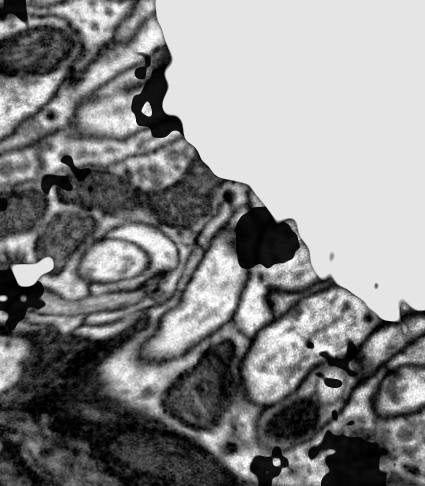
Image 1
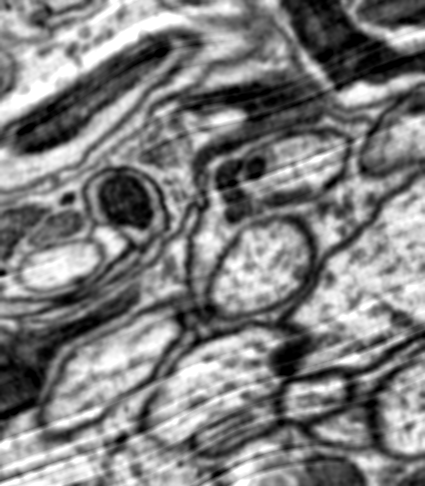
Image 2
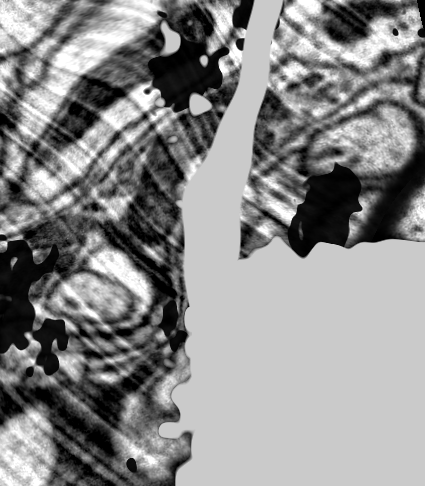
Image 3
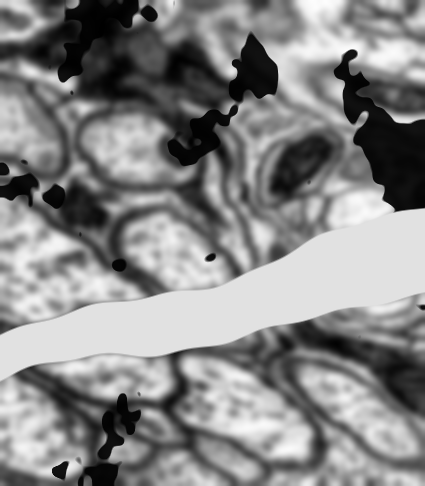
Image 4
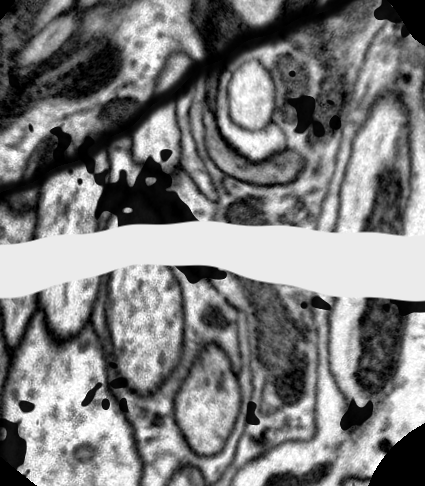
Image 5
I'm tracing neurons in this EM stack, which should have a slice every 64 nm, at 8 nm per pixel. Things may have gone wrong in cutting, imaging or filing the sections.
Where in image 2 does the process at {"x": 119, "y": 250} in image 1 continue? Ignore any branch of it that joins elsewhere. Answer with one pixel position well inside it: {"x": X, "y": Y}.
{"x": 51, "y": 268}

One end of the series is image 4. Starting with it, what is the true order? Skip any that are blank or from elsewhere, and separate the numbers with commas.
4, 2, 5, 3, 1

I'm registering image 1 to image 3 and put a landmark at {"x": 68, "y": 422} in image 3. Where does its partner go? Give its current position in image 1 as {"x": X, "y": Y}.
{"x": 30, "y": 359}

